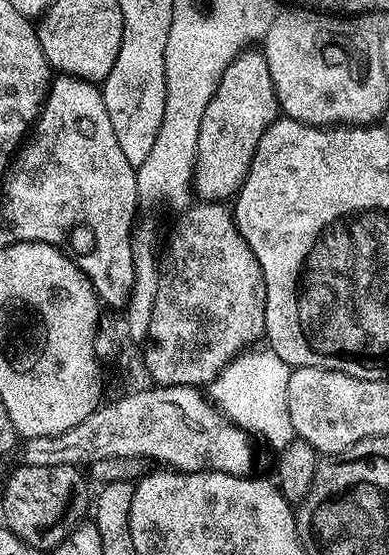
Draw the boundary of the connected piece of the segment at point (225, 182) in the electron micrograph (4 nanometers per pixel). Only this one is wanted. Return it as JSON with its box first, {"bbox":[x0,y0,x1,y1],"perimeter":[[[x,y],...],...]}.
{"bbox":[195,47,280,203],"perimeter":[[[251,47],[239,53],[233,63],[225,67],[225,75],[221,75],[221,83],[217,83],[217,91],[213,99],[209,99],[205,115],[201,115],[195,189],[203,195],[204,202],[223,203],[234,198],[253,163],[261,135],[265,135],[265,131],[280,116],[279,99],[273,85],[273,75],[269,73],[269,63],[266,56],[256,49]]]}

